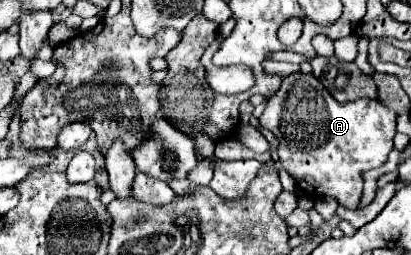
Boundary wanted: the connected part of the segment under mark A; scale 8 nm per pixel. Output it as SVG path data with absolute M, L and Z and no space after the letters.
M289 74L283 78L283 88L265 104L261 114L261 126L271 130L279 140L279 160L283 168L295 178L297 188L309 196L331 196L345 208L355 208L363 192L363 174L371 168L379 168L387 162L393 150L395 136L395 112L389 110L379 100L359 98L351 104L339 104L323 88L323 84L313 74Z

